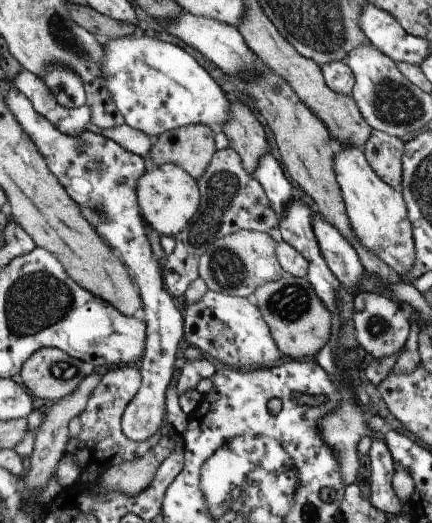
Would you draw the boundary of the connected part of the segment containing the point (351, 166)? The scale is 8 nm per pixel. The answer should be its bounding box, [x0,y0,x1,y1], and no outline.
[333,145,415,276]

